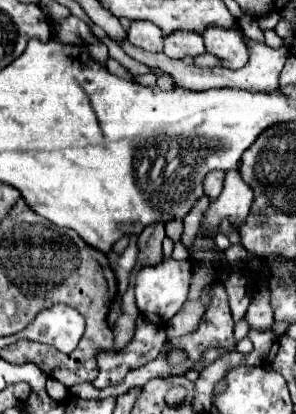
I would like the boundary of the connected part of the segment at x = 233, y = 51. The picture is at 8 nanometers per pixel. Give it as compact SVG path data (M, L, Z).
M208 28L204 34L204 44L208 54L216 56L224 68L238 70L248 62L248 48L244 46L240 34L236 30L224 28Z

